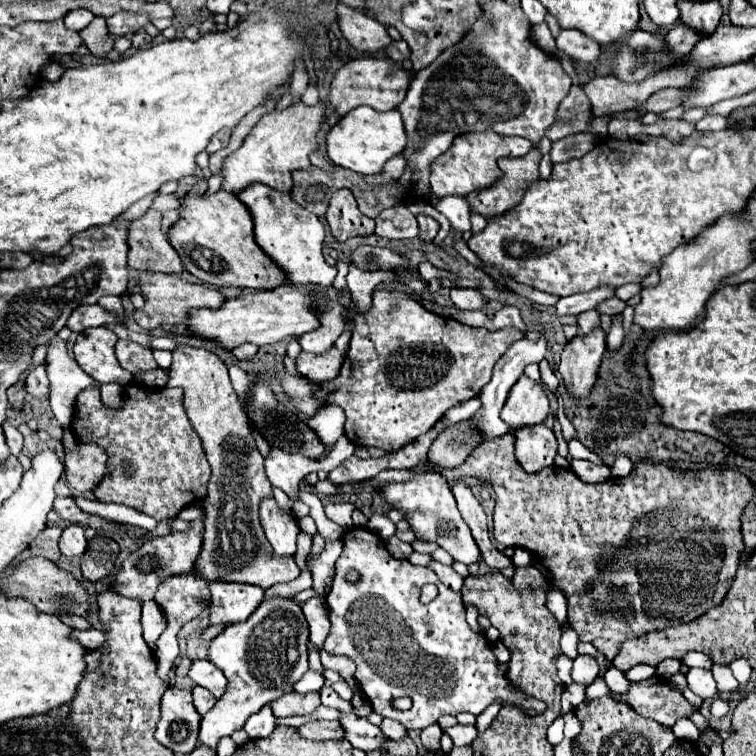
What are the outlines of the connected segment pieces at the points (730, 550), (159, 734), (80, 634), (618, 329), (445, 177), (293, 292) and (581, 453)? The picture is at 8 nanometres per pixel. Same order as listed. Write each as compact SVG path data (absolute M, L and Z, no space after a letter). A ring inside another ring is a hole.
M507 433L503 437L483 441L477 449L473 449L473 453L465 459L465 463L455 467L455 469L445 469L445 467L439 467L431 461L425 461L425 463L419 463L417 467L405 469L405 471L395 471L395 469L381 471L375 477L375 483L409 481L411 477L415 477L417 473L423 473L423 471L439 471L443 477L447 477L447 481L461 479L461 477L475 477L475 479L481 479L481 481L491 481L491 487L497 495L495 513L493 513L493 537L495 537L495 541L501 543L501 545L521 545L521 547L529 549L535 555L535 559L543 561L543 565L553 575L555 587L559 587L567 597L569 627L575 629L575 633L579 635L581 641L593 643L597 647L597 651L601 651L609 661L615 659L615 655L619 653L621 645L627 639L649 633L651 629L657 627L655 623L689 623L689 621L701 617L711 607L715 607L723 601L723 597L727 595L727 591L731 589L731 583L735 579L739 555L743 553L743 537L741 537L741 519L739 517L743 513L743 507L747 505L747 501L751 501L751 497L755 493L753 483L739 471L729 471L729 469L687 469L687 471L677 471L675 467L669 467L669 465L663 465L663 463L649 463L649 461L635 463L633 471L627 477L621 477L621 479L615 477L615 479L609 479L609 481L599 483L599 485L583 483L573 471L561 469L561 467L547 467L539 473L525 473L523 467L515 459L515 437L511 433ZM641 623L653 623L653 627L651 629L641 627Z
M169 687L161 699L161 717L155 737L173 753L191 753L197 747L201 715L193 707L191 691Z
M73 629L73 633L69 637L73 637L73 641L81 643L87 649L95 649L95 647L99 647L105 641L105 635L99 629L87 629L87 631Z
M621 313L619 315L613 315L613 323L611 323L611 331L607 333L607 347L609 349L617 349L621 343L623 343L623 317Z
M493 131L485 133L463 133L453 141L449 151L445 151L441 157L435 159L431 165L431 191L437 197L447 195L467 195L471 191L479 191L485 187L491 187L503 173L497 167L499 157L523 157L529 153L533 143L521 139L521 137L501 137Z
M279 285L273 291L241 293L239 297L225 299L225 303L217 309L191 309L187 313L187 331L199 339L215 341L227 351L243 343L261 347L267 343L277 343L283 337L301 337L303 333L317 329L319 319L311 309L311 301L311 289L291 285Z
M571 439L571 441L567 443L567 447L569 447L569 455L571 455L573 459L589 459L589 461L593 461L593 463L601 463L601 459L599 459L593 451L589 451L587 447L583 447L577 439Z

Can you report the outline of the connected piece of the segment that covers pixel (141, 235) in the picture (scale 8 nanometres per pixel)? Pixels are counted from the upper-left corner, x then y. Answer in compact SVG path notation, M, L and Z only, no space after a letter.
M149 209L129 225L129 267L137 271L181 273L183 265L161 231L163 213Z

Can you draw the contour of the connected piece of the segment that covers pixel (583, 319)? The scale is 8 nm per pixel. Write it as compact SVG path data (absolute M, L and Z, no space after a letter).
M595 309L577 315L577 327L581 333L589 333L591 329L595 329L599 325L601 325L601 321L599 321L599 313Z

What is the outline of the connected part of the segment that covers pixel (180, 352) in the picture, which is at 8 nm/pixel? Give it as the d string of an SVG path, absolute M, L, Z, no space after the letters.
M179 345L177 351L173 351L167 387L183 387L187 417L201 437L205 457L213 471L203 505L205 533L203 549L197 559L199 573L207 581L251 583L261 589L297 579L299 567L295 557L277 557L259 523L261 497L273 497L271 483L265 475L263 457L251 437L245 407L231 385L227 365L207 349Z

